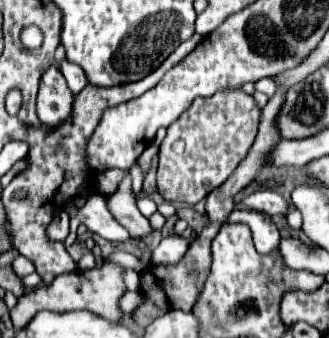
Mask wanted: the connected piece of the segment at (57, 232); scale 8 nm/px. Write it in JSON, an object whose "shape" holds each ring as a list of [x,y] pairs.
{"shape":[[[59,211],[53,217],[47,231],[49,231],[49,237],[53,237],[53,241],[63,241],[67,237],[67,233],[69,233],[69,215],[65,211]]]}

